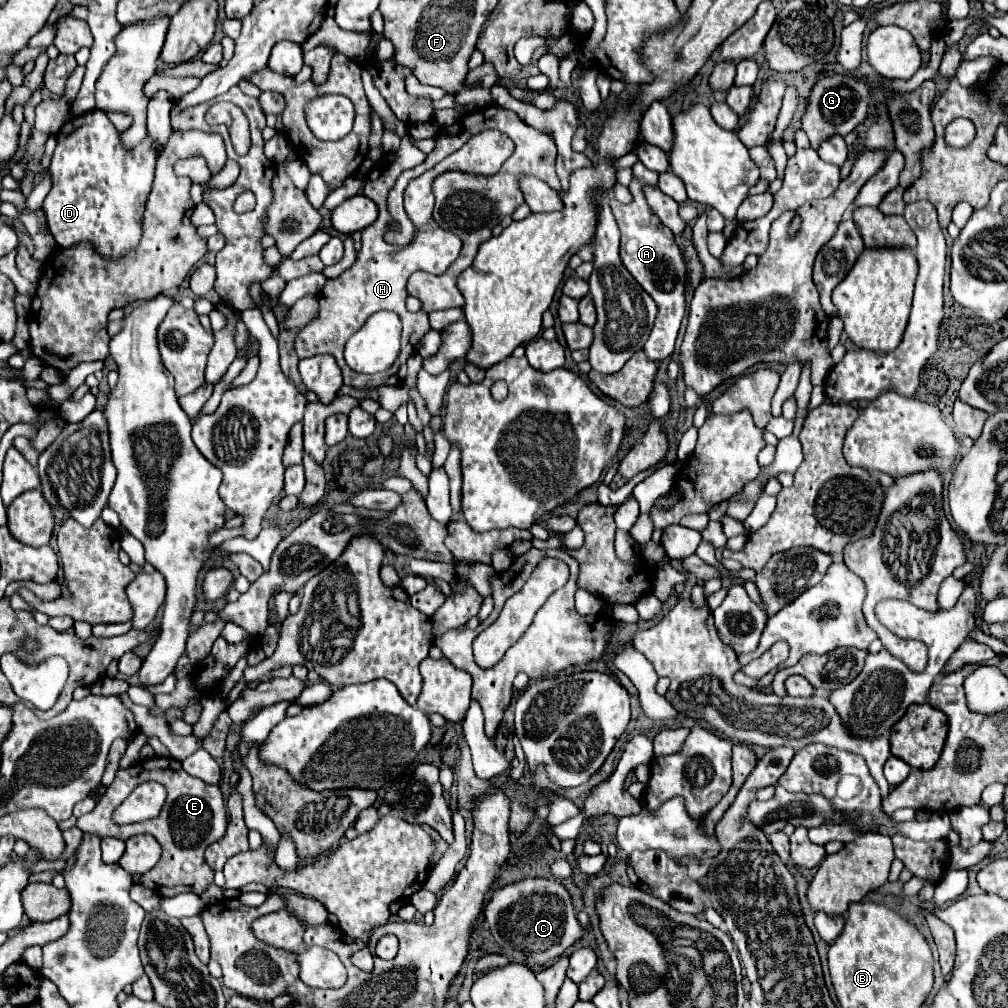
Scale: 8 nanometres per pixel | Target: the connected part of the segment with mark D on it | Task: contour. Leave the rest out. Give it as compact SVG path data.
M101 110L85 112L67 122L57 134L57 148L49 164L51 190L43 204L55 242L61 248L89 242L99 256L117 260L137 248L155 160L151 138L127 152L119 142L117 128Z

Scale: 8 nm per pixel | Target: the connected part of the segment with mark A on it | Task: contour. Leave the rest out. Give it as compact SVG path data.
M641 162L633 166L633 180L629 184L633 200L631 204L615 204L611 202L613 216L621 230L621 260L629 274L639 282L639 286L655 300L659 312L657 322L651 330L651 336L645 344L645 354L653 362L661 362L673 354L677 332L681 326L681 318L685 314L685 288L687 288L687 274L685 262L681 258L679 246L675 242L675 234L661 224L661 220L649 210L645 196L641 192L643 184L657 184L657 172L647 170Z

